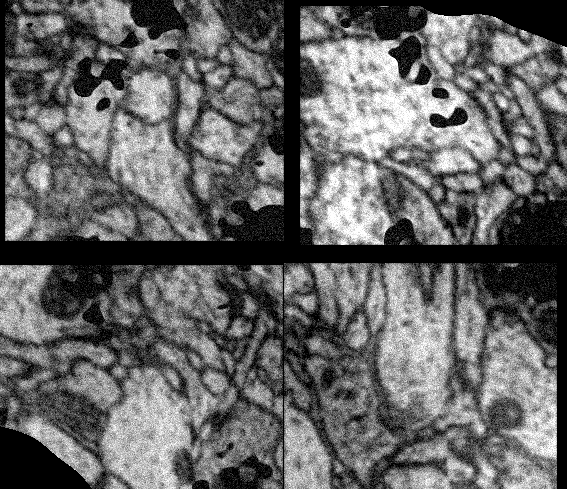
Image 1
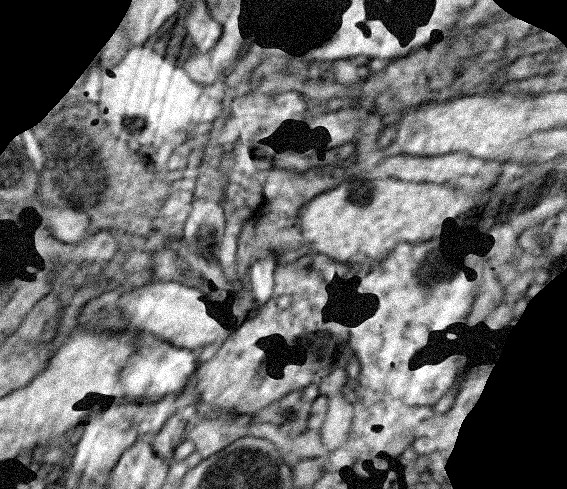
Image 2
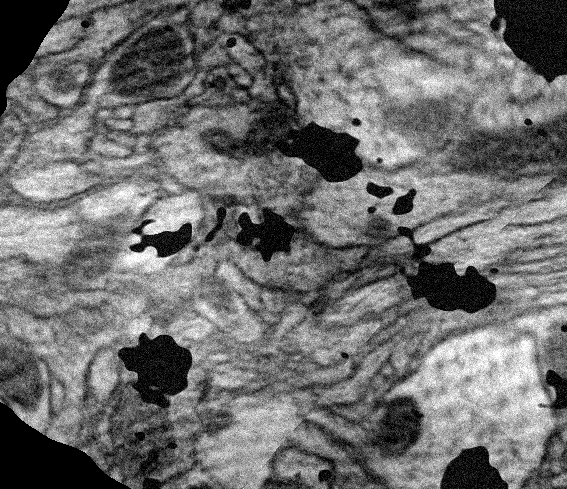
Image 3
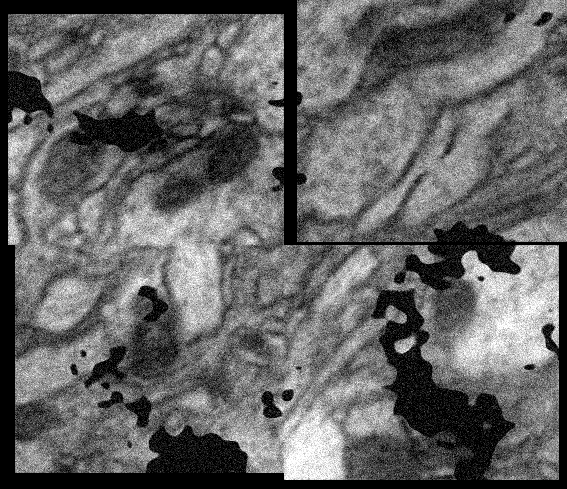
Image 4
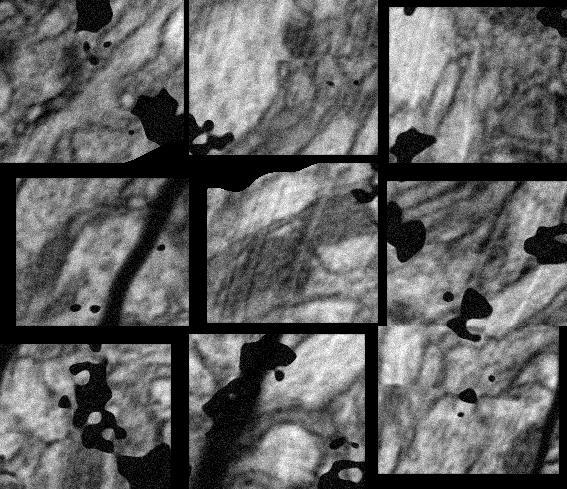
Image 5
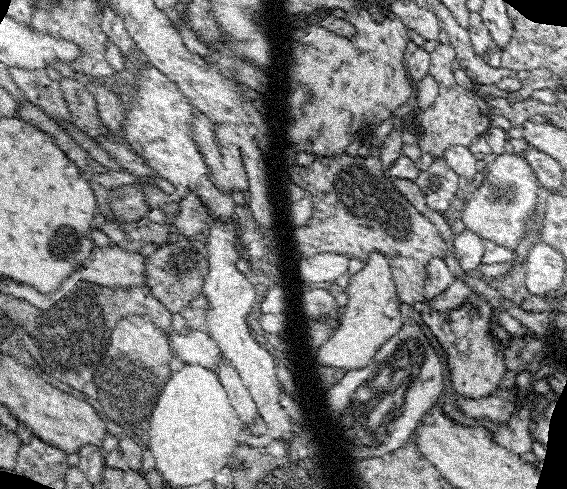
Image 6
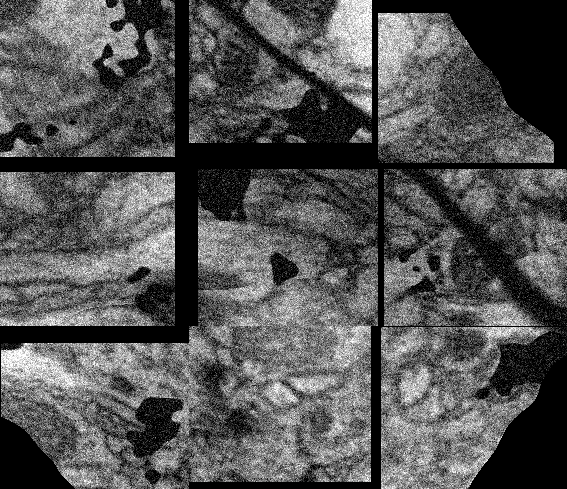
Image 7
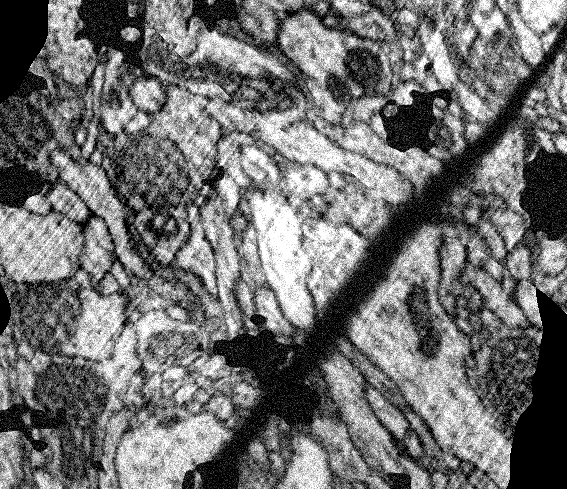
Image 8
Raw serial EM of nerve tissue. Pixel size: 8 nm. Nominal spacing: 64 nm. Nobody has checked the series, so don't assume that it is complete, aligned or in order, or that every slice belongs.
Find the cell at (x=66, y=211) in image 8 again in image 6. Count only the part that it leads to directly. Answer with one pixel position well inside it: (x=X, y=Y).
(x=238, y=394)

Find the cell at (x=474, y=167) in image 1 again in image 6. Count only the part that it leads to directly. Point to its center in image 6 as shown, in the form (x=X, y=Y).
(x=460, y=158)

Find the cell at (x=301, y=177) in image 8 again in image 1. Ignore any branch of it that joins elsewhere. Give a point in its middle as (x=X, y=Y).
(x=43, y=28)

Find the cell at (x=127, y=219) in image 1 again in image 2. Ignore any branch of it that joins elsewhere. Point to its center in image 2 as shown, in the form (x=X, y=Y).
(x=41, y=322)

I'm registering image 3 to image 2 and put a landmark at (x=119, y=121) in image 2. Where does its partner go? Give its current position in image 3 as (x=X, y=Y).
(x=205, y=434)

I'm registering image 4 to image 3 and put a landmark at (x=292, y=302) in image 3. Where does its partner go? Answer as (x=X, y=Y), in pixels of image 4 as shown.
(x=284, y=312)

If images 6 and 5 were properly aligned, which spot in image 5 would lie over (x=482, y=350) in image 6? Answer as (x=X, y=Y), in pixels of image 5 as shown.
(x=289, y=467)

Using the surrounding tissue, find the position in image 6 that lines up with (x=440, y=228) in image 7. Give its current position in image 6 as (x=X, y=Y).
(x=333, y=335)

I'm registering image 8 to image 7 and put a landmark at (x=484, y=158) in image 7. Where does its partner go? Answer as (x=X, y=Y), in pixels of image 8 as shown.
(x=90, y=85)

